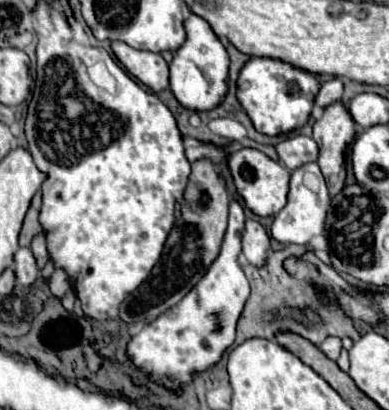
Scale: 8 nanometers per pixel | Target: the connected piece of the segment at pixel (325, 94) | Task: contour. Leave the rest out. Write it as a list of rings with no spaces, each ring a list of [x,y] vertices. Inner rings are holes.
[[[332,78],[332,80],[324,82],[318,96],[316,96],[316,104],[324,108],[332,102],[338,102],[342,98],[342,88],[344,88],[344,84],[342,84],[340,78]]]

